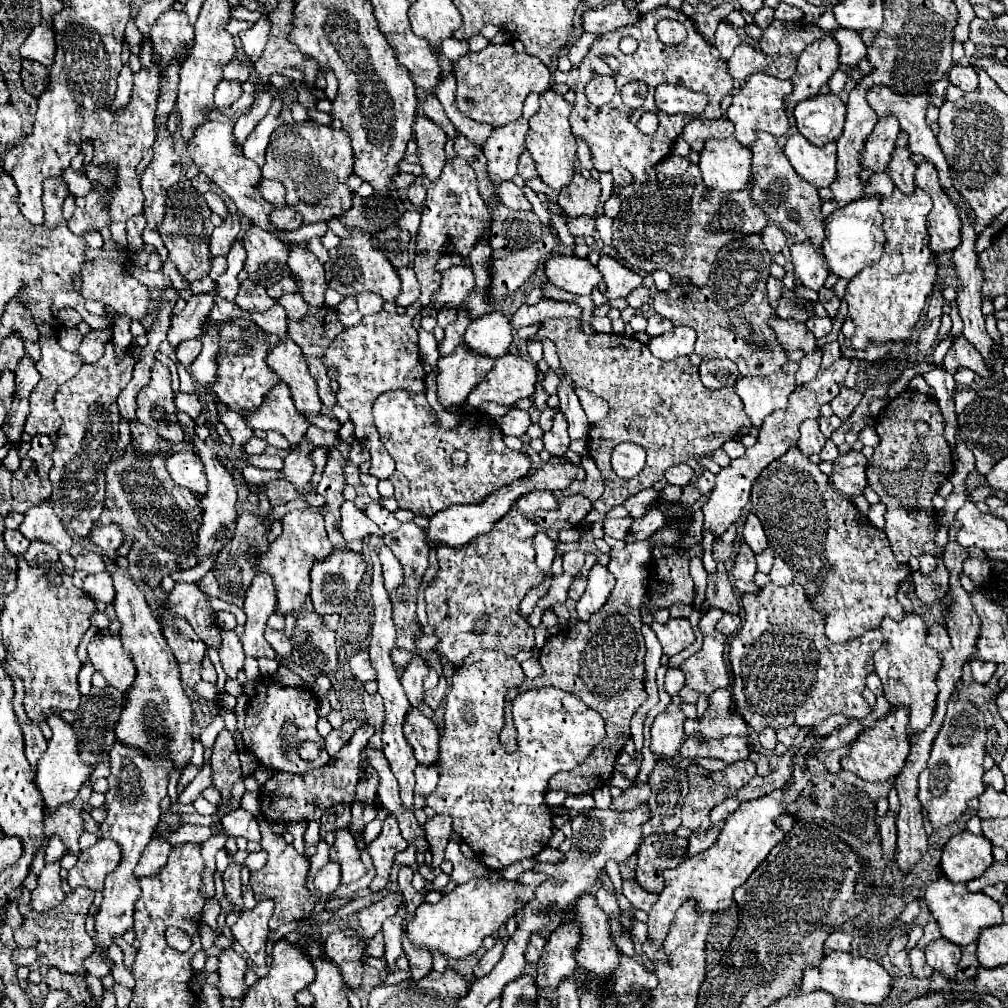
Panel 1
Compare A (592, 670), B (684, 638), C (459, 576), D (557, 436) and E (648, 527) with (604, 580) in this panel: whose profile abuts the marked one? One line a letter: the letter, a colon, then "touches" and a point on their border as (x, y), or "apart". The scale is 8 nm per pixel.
A: touches (607, 598)
B: apart
C: apart
D: apart
E: apart

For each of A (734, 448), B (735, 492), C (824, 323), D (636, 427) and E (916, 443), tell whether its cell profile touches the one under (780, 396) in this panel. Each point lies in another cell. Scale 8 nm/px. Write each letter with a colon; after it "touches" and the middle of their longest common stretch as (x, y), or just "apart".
A: apart
B: touches (778, 409)
C: apart
D: touches (743, 406)
E: apart

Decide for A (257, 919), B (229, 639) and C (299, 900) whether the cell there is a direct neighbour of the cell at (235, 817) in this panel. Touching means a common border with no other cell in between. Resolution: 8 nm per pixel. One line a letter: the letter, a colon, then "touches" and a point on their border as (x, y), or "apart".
A: apart
B: apart
C: touches (259, 829)

